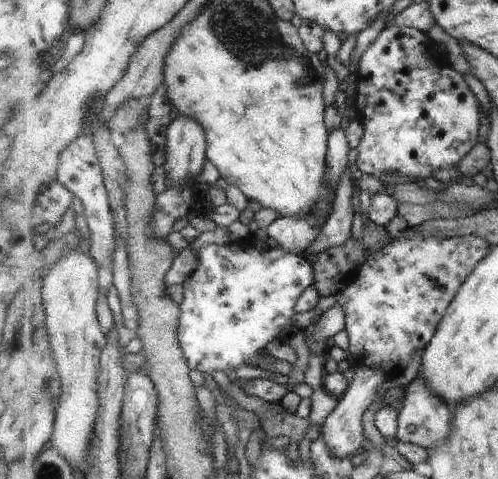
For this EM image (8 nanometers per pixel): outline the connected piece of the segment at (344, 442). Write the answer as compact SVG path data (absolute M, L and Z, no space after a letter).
M366 366L355 367L356 374L345 396L338 401L337 407L329 414L323 426L322 436L326 439L330 450L340 458L353 458L364 452L366 444L366 428L364 428L364 414L376 402L378 390L384 381L390 378L390 373L383 369L372 369Z

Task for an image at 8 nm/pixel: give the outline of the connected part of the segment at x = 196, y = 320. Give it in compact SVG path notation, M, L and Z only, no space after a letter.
M229 241L228 244L211 244L205 248L202 248L199 254L200 264L184 284L185 292L184 302L182 303L183 313L179 324L179 337L192 369L198 369L201 372L211 374L210 372L212 370L223 370L224 372L230 372L230 370L234 370L235 372L236 368L238 368L238 366L242 366L242 364L257 367L258 365L253 365L251 362L256 362L256 360L258 360L262 354L268 354L266 352L266 348L268 348L268 344L270 344L272 340L276 340L276 338L281 340L278 336L284 332L284 328L286 328L288 324L293 325L292 319L294 319L294 316L296 316L296 304L298 304L300 296L302 296L302 294L304 294L304 292L306 292L310 286L315 284L315 265L313 265L311 261L306 259L302 254L293 253L292 251L287 251L284 248L270 248L264 252L260 252L260 250L256 250L256 248L254 248L254 246L251 244L244 248L242 243L243 241L239 242L238 244Z

